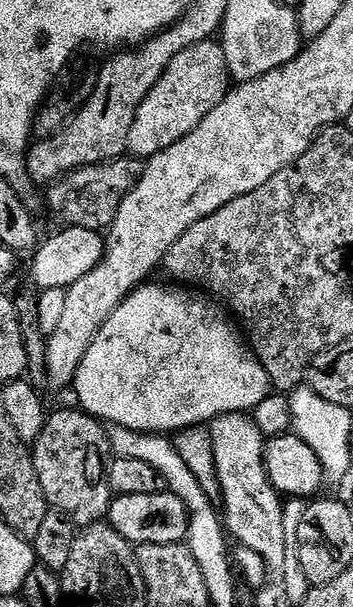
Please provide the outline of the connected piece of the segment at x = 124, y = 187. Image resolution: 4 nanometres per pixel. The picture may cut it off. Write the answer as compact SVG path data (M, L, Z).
M125 155L103 165L88 165L73 173L65 174L48 191L48 205L58 213L64 214L67 224L75 228L109 230L116 221L118 207L122 199L137 185L143 173L143 162L136 157Z

